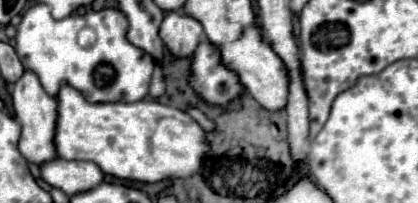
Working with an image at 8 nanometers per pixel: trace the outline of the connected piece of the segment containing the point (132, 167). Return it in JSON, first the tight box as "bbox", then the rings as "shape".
{"bbox":[56,83,208,183],"shape":[[[62,83],[56,95],[58,119],[56,119],[56,155],[62,159],[80,159],[96,163],[106,175],[130,181],[156,183],[162,179],[190,177],[200,169],[202,157],[208,151],[208,143],[202,127],[184,111],[162,105],[158,101],[136,101],[136,103],[90,103],[72,85]]]}

